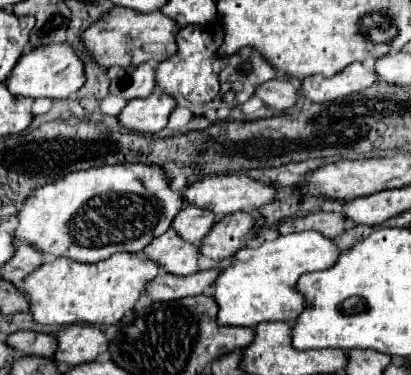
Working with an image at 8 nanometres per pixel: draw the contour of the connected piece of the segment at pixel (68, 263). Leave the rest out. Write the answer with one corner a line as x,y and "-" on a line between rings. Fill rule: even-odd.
120,252
96,264
84,264
70,258
50,258
28,278
22,290
30,300
30,312
40,324
118,324
126,312
134,310
146,284
160,272
160,264
144,254

